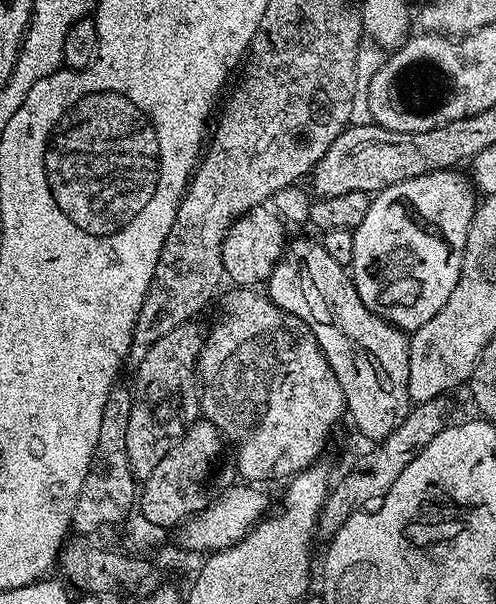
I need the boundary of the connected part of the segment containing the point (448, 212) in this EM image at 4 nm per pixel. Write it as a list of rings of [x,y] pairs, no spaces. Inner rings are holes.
[[[449,170],[422,174],[375,193],[368,201],[366,218],[362,218],[360,225],[353,231],[350,275],[358,290],[358,298],[362,298],[362,302],[375,316],[382,317],[408,334],[430,322],[430,318],[434,318],[434,314],[446,306],[446,298],[450,298],[460,277],[468,227],[478,207],[478,200],[475,200],[477,197],[469,181],[465,177],[464,181],[458,173]]]

